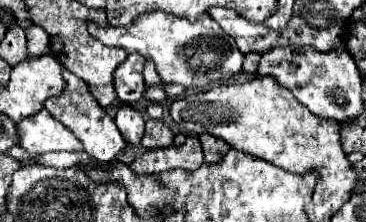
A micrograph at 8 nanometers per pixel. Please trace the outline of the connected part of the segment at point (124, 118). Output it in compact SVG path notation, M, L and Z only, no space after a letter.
M122 104L116 112L116 126L128 144L140 144L144 136L144 118L136 108L132 108L130 104Z

